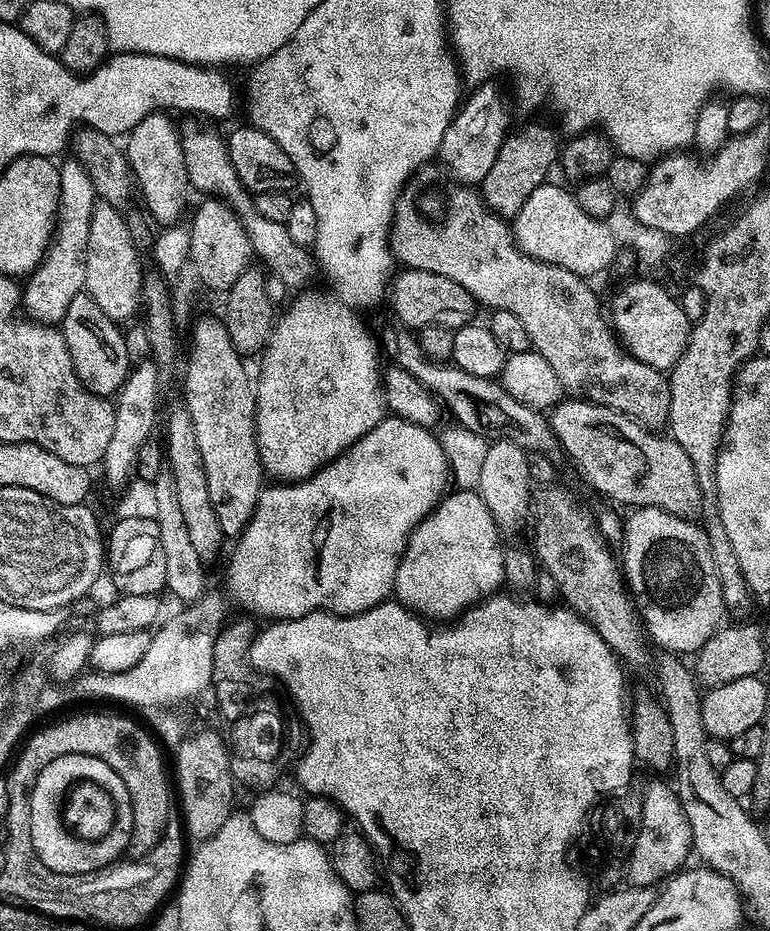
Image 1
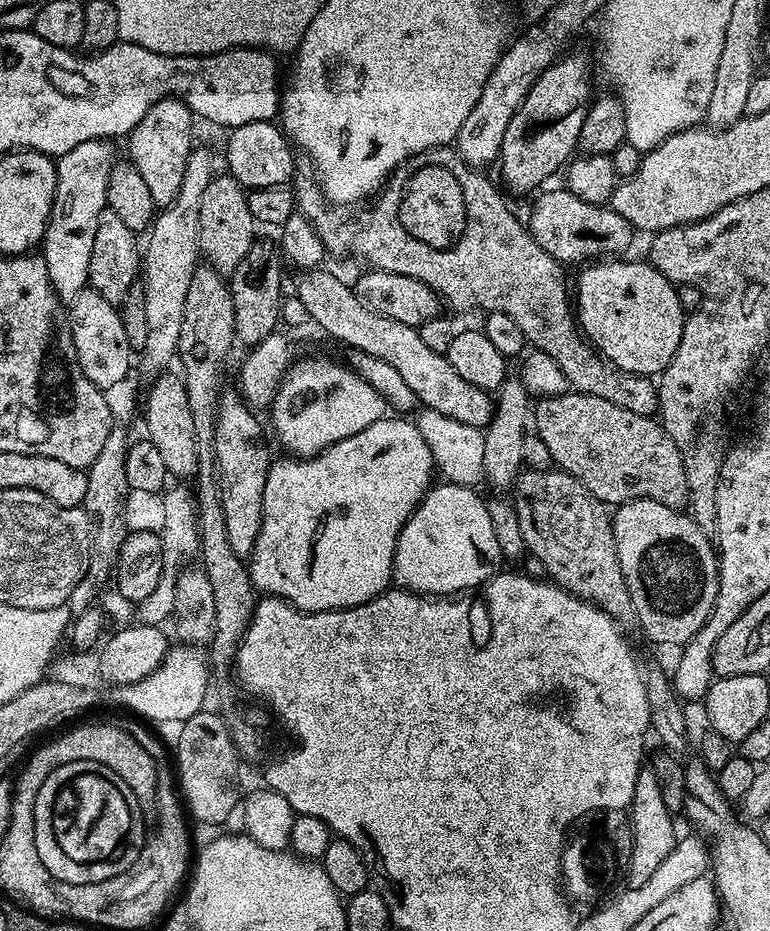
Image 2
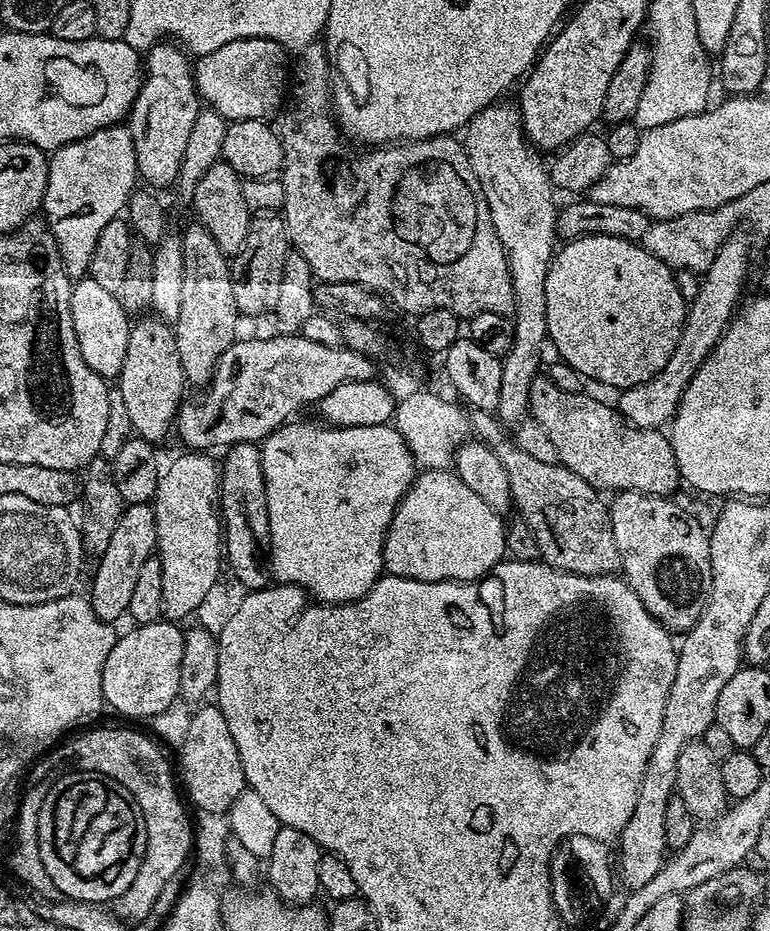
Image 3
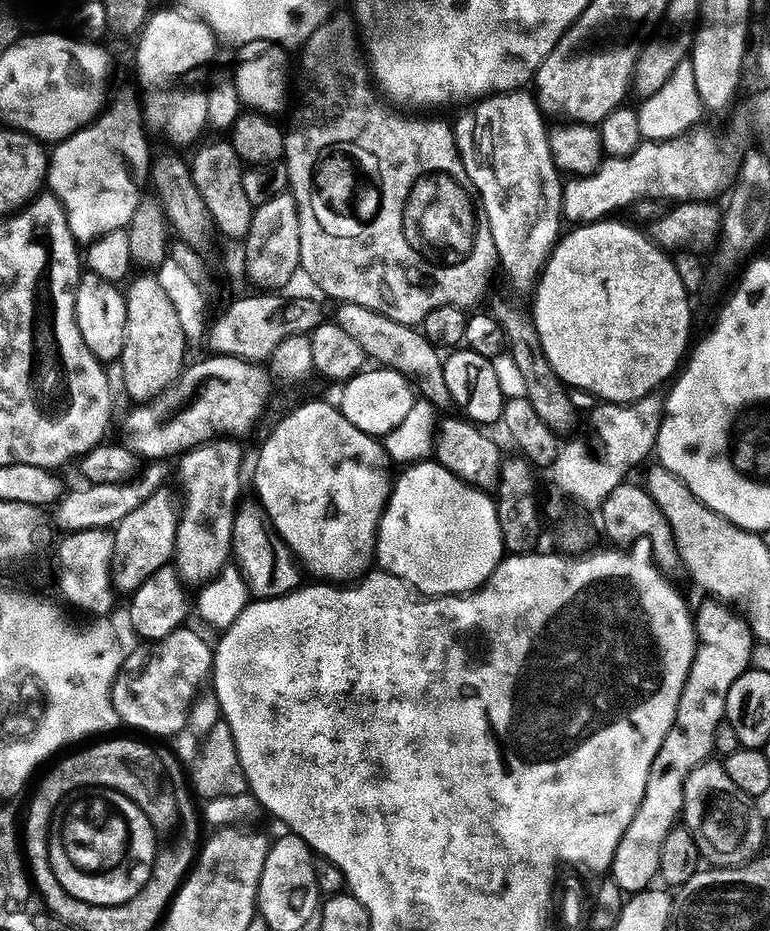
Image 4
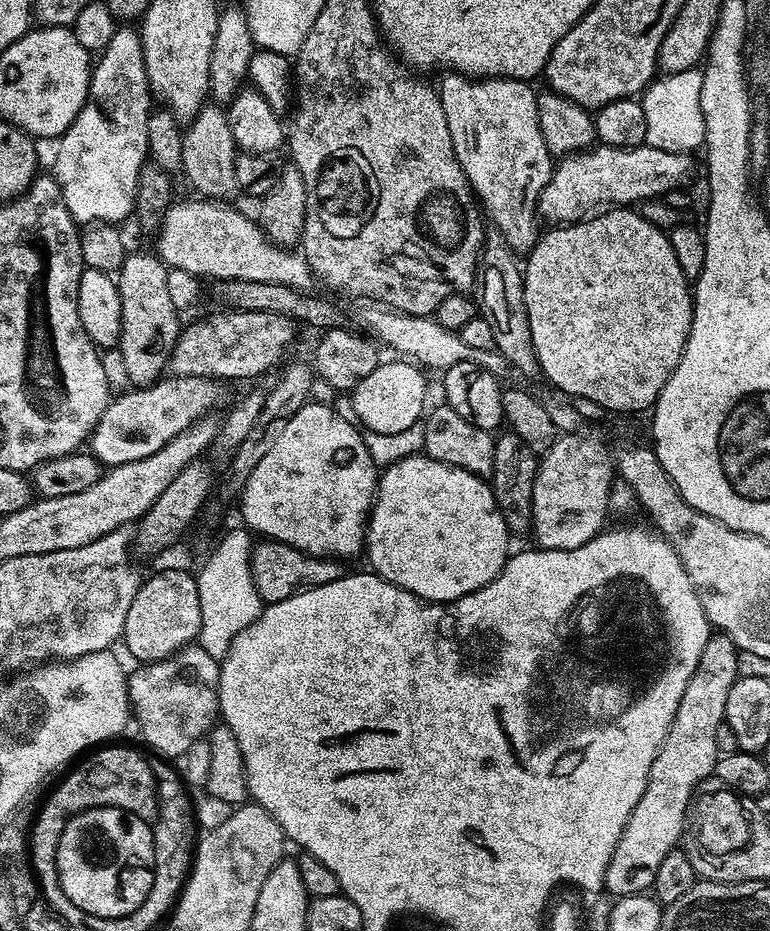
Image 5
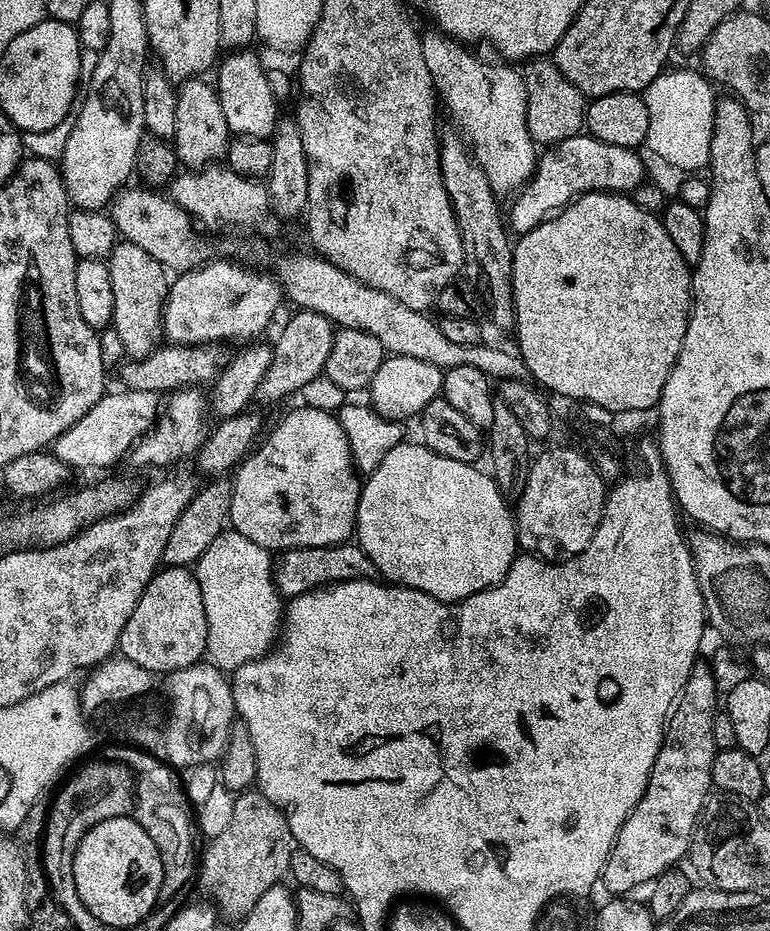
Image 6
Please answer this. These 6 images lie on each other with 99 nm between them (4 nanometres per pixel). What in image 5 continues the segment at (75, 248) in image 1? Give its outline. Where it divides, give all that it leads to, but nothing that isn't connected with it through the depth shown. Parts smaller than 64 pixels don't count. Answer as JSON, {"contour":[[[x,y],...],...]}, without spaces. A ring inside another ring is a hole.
{"contour":[[[120,26],[117,27],[114,38],[110,38],[110,42],[99,53],[100,61],[92,64],[92,77],[88,83],[88,97],[84,103],[84,109],[78,114],[78,118],[70,125],[69,128],[60,135],[55,141],[56,144],[56,161],[53,162],[51,171],[54,173],[58,186],[62,190],[62,198],[66,202],[66,206],[70,210],[72,219],[81,225],[88,226],[93,222],[121,222],[134,212],[136,202],[136,187],[138,186],[139,171],[142,170],[144,164],[149,159],[148,139],[146,138],[146,122],[148,121],[148,113],[153,111],[154,97],[151,88],[148,87],[148,75],[146,74],[146,62],[142,54],[142,42],[140,41],[140,33],[135,27]]]}

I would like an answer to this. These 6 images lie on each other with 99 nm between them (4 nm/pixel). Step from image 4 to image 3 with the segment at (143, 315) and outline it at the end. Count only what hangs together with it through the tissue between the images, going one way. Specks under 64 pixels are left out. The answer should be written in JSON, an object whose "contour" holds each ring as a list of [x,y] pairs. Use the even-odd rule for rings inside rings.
{"contour":[[[148,314],[129,327],[126,362],[118,377],[118,386],[122,390],[130,422],[133,423],[133,433],[139,439],[157,442],[166,439],[168,432],[170,436],[176,423],[176,413],[180,411],[186,396],[186,381],[182,362],[178,358],[173,325]]]}

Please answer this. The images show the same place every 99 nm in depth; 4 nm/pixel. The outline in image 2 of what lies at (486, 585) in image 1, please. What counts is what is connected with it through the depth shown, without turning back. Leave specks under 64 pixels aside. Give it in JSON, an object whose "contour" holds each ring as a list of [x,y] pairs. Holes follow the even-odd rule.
{"contour":[[[447,482],[438,484],[429,487],[428,493],[424,495],[424,499],[414,509],[412,517],[398,534],[392,563],[392,579],[401,589],[409,592],[448,598],[453,594],[464,594],[469,590],[479,589],[481,585],[491,580],[501,567],[499,564],[502,564],[502,557],[498,538],[494,534],[494,526],[490,526],[490,514],[485,497],[480,497],[475,487],[464,488],[461,484]]]}

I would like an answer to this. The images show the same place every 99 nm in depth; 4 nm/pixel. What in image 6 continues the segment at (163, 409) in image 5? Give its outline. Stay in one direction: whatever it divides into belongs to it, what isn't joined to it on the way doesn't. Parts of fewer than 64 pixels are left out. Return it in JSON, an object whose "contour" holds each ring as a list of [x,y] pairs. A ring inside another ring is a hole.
{"contour":[[[127,389],[121,391],[109,391],[97,404],[90,406],[90,410],[86,410],[86,414],[82,414],[82,418],[78,418],[78,422],[74,422],[74,426],[70,426],[70,430],[62,433],[56,439],[56,443],[51,445],[51,454],[57,456],[62,462],[66,462],[69,469],[72,470],[76,470],[76,468],[108,468],[115,460],[120,460],[123,456],[125,459],[137,442],[156,423],[162,412],[162,400],[157,393],[146,390]]]}

